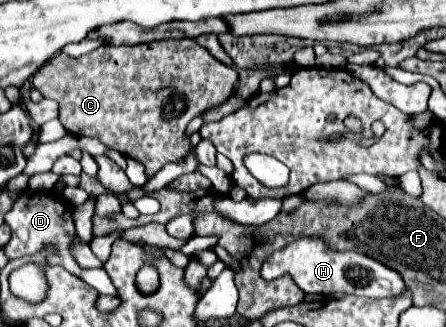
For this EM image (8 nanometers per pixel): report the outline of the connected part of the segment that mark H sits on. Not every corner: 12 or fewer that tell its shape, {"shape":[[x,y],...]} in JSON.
{"shape":[[300,238],[262,278],[290,274],[306,294],[396,298],[400,274],[364,254]]}

